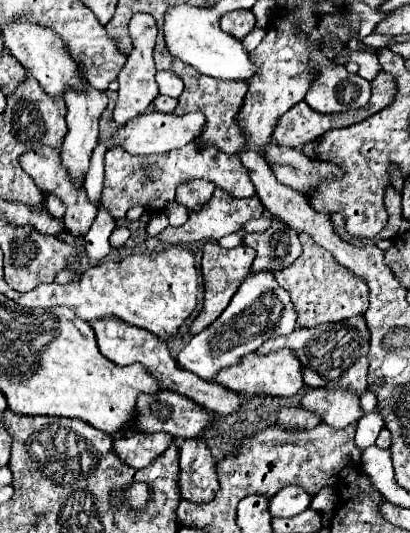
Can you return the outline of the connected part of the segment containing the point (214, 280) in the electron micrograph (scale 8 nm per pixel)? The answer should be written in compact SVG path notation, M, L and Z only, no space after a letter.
M204 244L204 256L202 256L202 276L204 276L204 310L200 312L200 316L192 322L190 332L198 334L202 332L206 326L210 326L216 318L218 312L222 312L222 308L226 308L226 304L230 304L230 296L234 296L234 292L238 290L238 284L242 284L242 280L250 274L250 266L254 260L254 250L246 248L244 244L238 248L222 248L218 244Z

